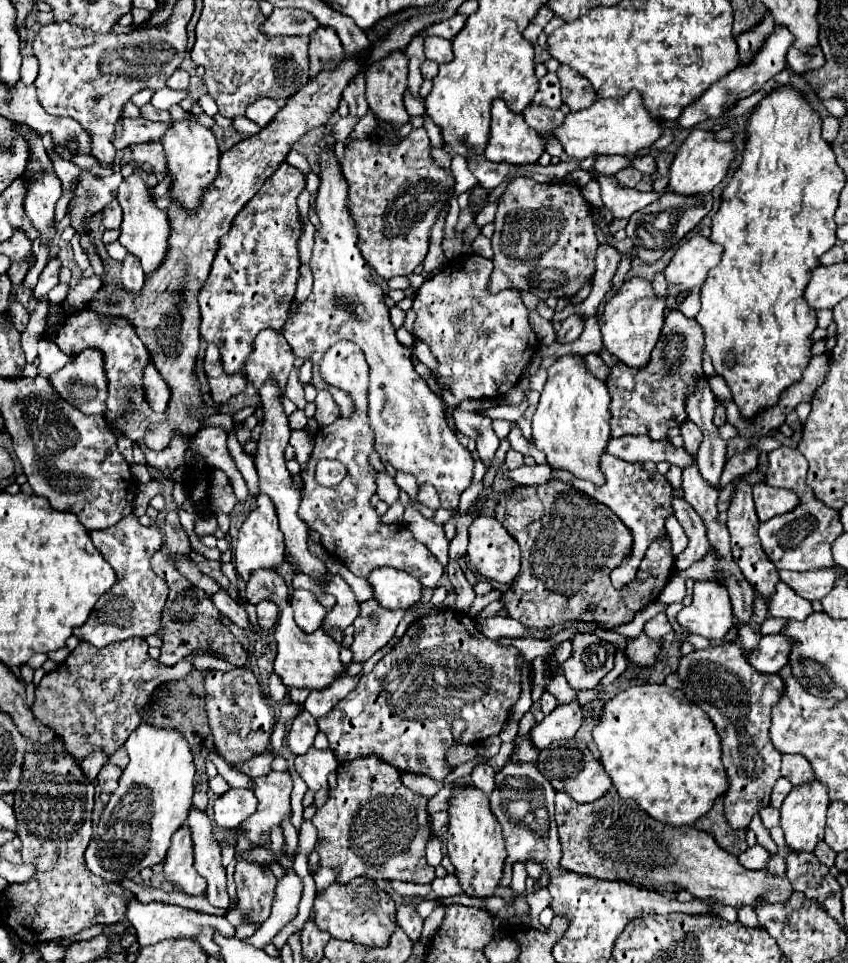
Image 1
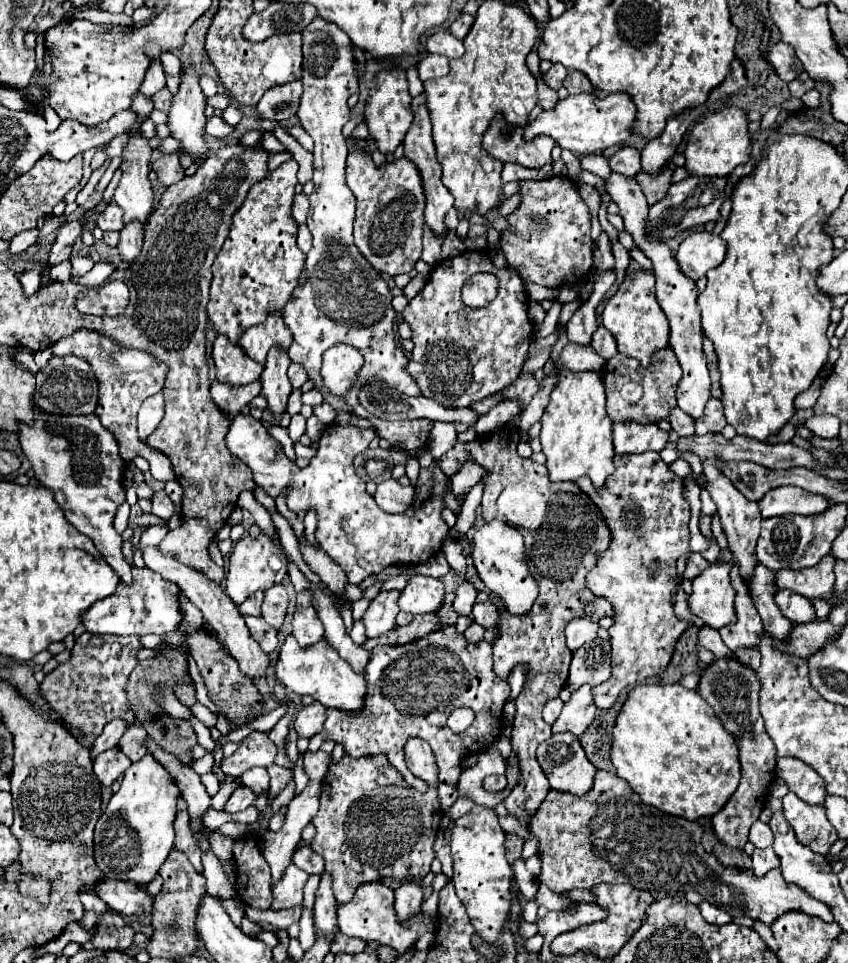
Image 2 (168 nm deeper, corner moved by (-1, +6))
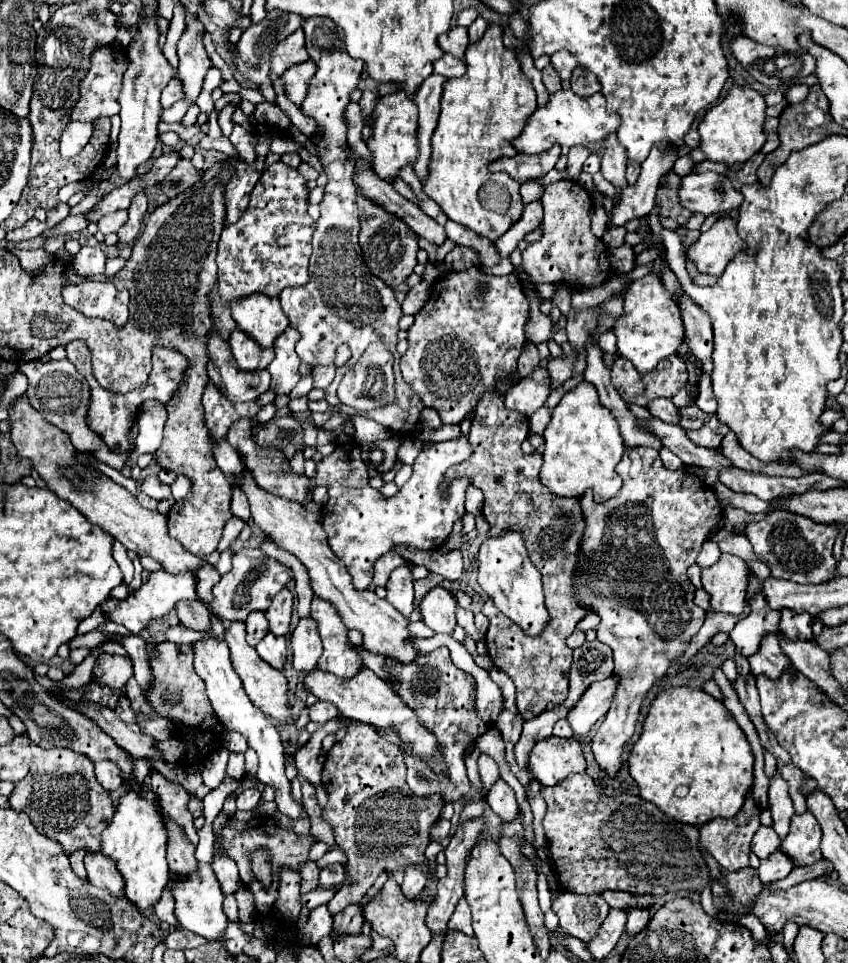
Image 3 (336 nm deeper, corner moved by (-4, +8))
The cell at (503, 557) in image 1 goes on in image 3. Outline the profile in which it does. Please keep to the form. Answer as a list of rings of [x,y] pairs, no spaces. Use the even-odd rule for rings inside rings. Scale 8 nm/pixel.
[[[503,530],[497,536],[489,536],[479,546],[479,586],[493,598],[499,612],[509,616],[525,632],[541,632],[547,624],[547,608],[543,602],[541,572],[533,566],[523,536],[517,530]]]

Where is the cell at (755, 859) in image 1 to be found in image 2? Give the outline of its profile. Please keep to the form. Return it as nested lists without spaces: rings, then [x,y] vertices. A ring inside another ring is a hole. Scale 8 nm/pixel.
[[[762,848],[762,850],[754,850],[754,856],[752,856],[752,862],[754,862],[754,874],[758,876],[764,876],[768,874],[770,870],[778,868],[778,856],[774,854],[772,848]]]

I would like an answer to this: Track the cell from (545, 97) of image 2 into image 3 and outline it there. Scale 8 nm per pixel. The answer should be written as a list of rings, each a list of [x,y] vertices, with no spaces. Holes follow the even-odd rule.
[[[551,64],[543,68],[543,84],[545,84],[545,88],[547,88],[549,94],[555,94],[555,92],[561,90],[561,80],[559,80],[559,76],[557,76],[557,72],[553,70]]]

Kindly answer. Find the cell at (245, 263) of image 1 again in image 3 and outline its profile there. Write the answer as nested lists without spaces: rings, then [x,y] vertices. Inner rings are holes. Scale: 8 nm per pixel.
[[[275,162],[263,170],[251,192],[249,208],[235,224],[223,228],[219,240],[219,294],[225,302],[251,294],[277,298],[283,288],[309,282],[307,268],[315,222],[307,214],[307,196],[309,190],[305,188],[305,178],[295,168]]]

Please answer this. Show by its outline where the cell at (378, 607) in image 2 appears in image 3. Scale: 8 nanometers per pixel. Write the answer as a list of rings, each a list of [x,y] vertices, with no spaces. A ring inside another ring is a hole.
[[[401,566],[393,570],[387,582],[387,600],[403,614],[409,616],[415,608],[413,604],[413,576],[409,566]]]

